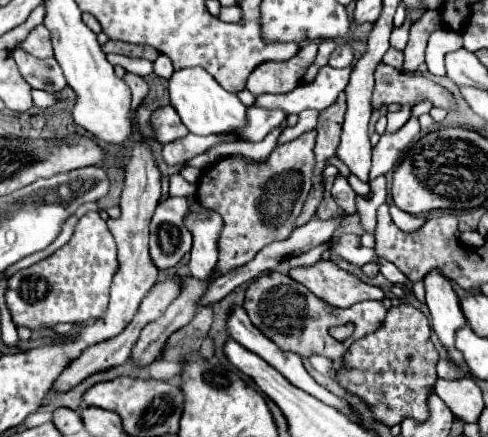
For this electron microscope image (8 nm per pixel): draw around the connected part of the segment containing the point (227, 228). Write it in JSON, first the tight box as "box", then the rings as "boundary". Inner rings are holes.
{"box":[196,131,316,277],"boundary":[[[308,131],[298,139],[276,147],[266,163],[250,165],[242,157],[226,157],[214,167],[202,169],[196,199],[200,205],[220,213],[224,221],[218,237],[220,259],[214,277],[246,265],[262,247],[282,241],[292,233],[296,217],[300,215],[312,187],[314,141],[316,131]]]}

